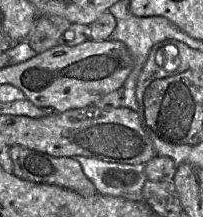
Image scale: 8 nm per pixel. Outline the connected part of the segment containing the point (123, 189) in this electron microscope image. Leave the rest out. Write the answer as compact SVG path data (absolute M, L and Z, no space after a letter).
M83 156L73 157L81 165L85 176L102 195L143 201L142 189L147 181L144 165L105 162Z

